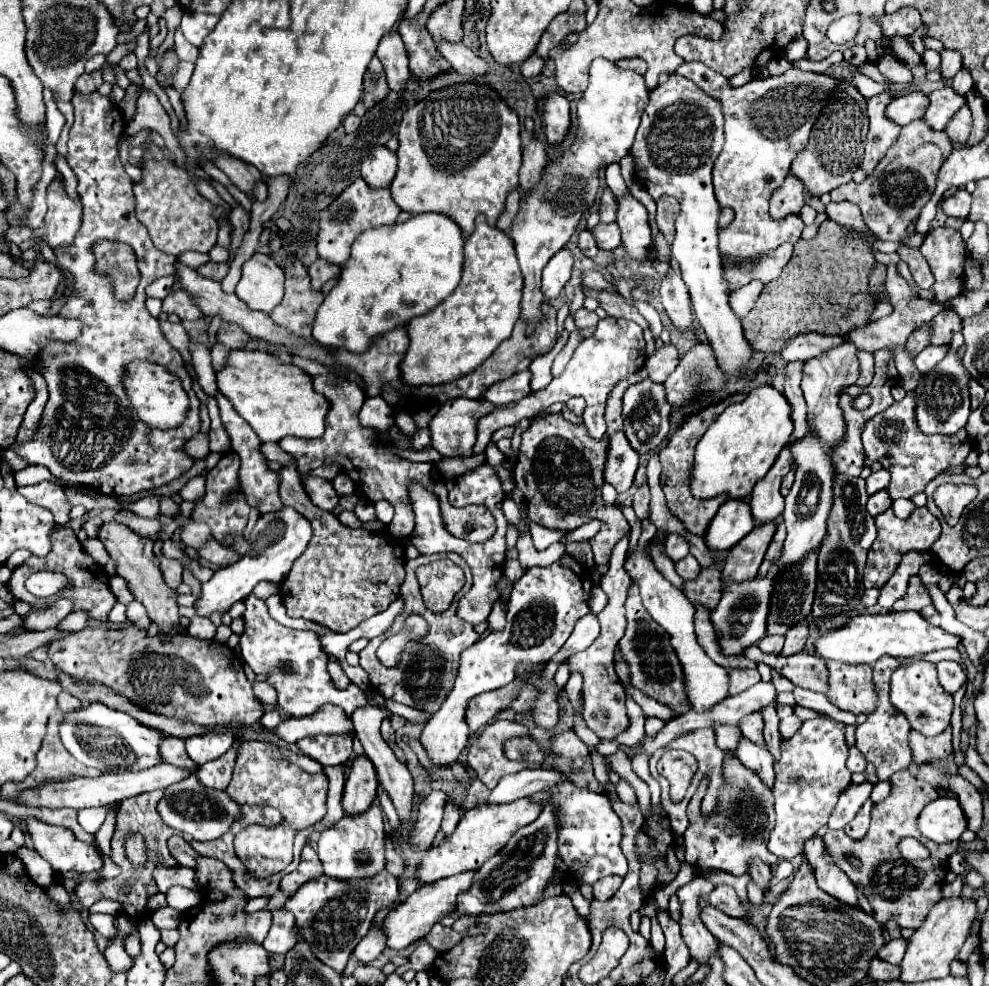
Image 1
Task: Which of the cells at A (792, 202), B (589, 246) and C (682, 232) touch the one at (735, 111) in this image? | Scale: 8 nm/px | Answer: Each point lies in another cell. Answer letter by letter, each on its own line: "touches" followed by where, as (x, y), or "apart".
A: touches (770, 197)
B: apart
C: touches (723, 129)

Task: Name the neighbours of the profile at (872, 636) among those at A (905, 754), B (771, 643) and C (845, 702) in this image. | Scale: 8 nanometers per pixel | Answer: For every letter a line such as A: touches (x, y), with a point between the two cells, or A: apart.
A: touches (888, 656)
B: apart
C: touches (847, 664)

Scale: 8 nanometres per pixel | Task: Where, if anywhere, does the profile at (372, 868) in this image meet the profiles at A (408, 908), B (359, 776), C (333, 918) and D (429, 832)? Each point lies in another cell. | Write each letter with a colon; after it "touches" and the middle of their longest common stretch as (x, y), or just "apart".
A: apart
B: touches (363, 812)
C: touches (351, 880)
D: apart

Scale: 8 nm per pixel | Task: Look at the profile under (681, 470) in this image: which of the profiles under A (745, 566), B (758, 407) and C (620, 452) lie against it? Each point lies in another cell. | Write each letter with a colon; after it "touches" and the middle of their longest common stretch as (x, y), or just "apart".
A: apart
B: touches (693, 457)
C: apart

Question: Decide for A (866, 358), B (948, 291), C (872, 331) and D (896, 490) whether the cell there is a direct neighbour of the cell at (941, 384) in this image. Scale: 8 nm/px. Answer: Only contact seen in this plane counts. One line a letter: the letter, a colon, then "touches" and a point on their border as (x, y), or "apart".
A: apart
B: apart
C: touches (917, 382)
D: touches (919, 426)

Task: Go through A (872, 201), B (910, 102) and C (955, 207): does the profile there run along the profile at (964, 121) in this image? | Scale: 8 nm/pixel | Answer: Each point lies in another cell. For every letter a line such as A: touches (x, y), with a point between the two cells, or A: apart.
A: touches (947, 137)
B: apart
C: apart

